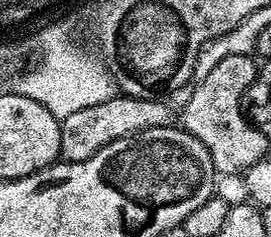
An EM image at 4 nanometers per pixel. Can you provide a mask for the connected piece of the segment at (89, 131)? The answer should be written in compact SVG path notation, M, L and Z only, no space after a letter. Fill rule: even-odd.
M113 96L102 100L100 104L91 105L66 116L60 123L60 158L65 162L90 160L94 152L106 144L146 128L173 125L172 110L167 101L150 98L130 98Z

